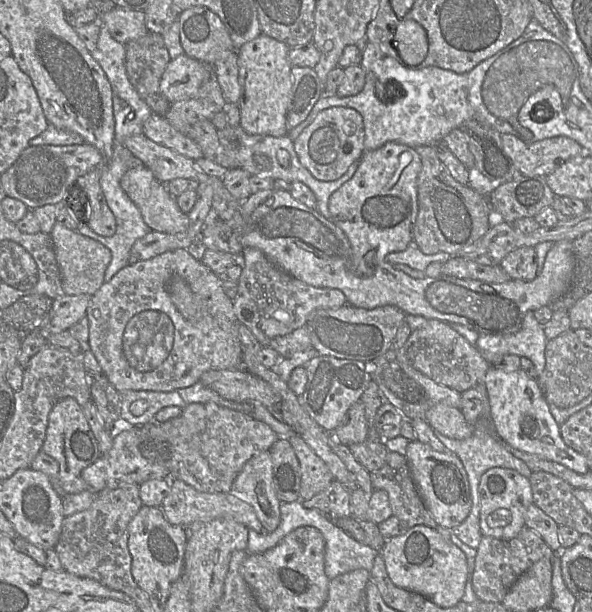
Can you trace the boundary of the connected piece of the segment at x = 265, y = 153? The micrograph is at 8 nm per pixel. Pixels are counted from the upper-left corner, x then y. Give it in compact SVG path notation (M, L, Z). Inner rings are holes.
M227 125L224 129L218 130L218 138L229 157L236 162L236 167L240 167L251 175L266 177L270 179L281 179L288 183L302 182L307 185L314 193L317 206L316 209L326 218L330 219L329 198L334 191L347 182L358 168L359 161L355 161L339 179L334 181L320 181L316 179L300 162L295 149L294 143L288 135L283 137L273 137L270 135L248 134L240 126L231 127ZM279 149L285 149L290 160L286 164L282 164L277 159Z

